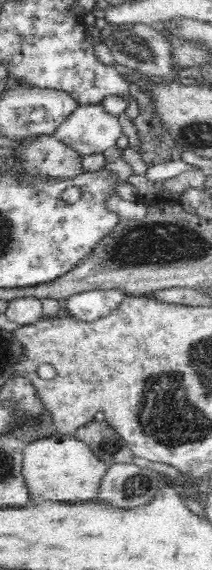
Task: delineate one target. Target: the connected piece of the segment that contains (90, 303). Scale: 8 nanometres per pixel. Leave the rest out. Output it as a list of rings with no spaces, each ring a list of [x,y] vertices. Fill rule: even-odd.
[[[124,288],[84,291],[66,299],[66,309],[74,318],[95,320],[110,315],[130,295]]]

